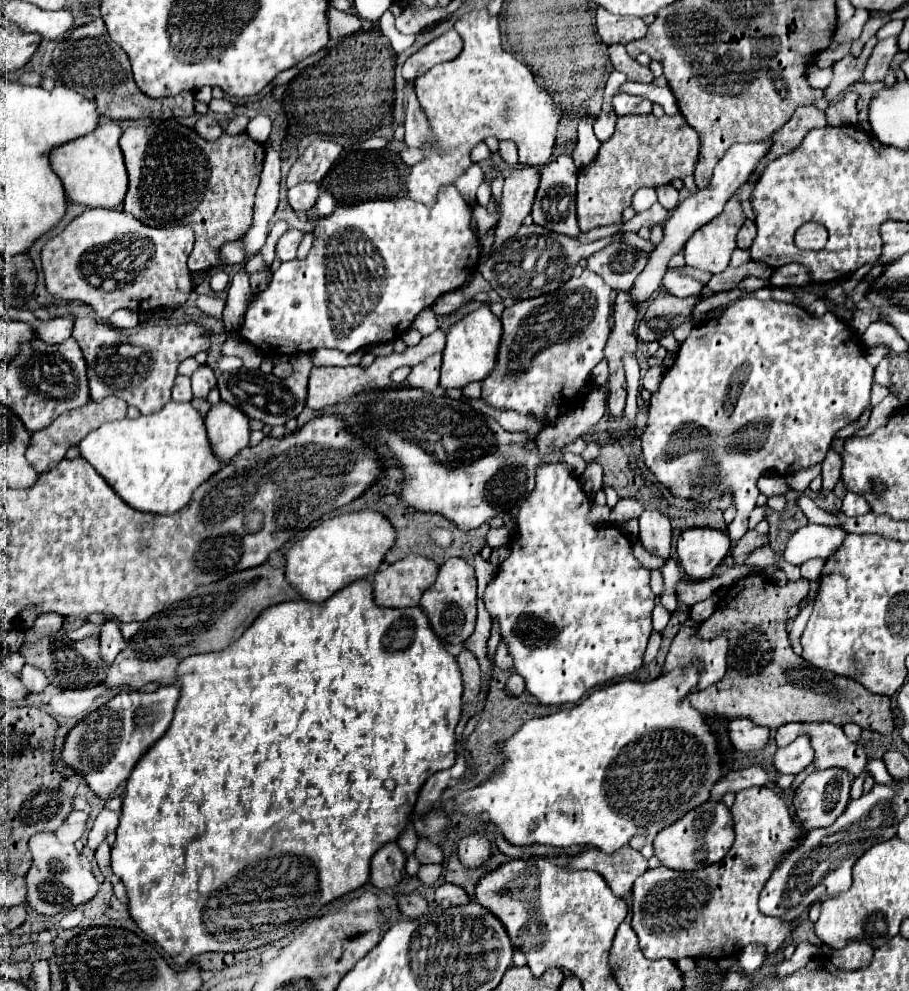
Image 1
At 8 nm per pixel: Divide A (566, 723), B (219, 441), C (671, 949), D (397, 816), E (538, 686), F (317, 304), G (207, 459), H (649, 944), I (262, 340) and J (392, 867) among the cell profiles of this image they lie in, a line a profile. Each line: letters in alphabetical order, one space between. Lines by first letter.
A
B
C H
D
E
F I
G
J

